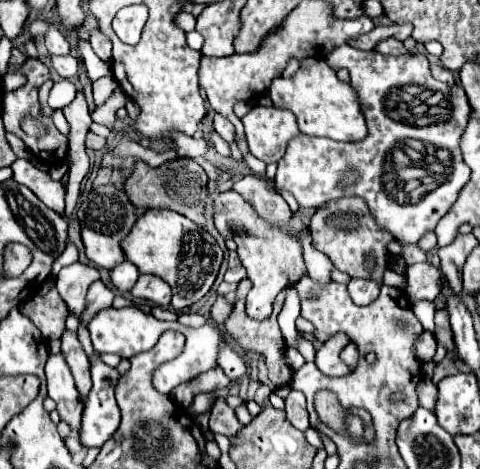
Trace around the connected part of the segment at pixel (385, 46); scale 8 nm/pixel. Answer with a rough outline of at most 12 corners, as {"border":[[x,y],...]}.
{"border":[[385,39],[375,47],[383,55],[407,55],[397,39]]}

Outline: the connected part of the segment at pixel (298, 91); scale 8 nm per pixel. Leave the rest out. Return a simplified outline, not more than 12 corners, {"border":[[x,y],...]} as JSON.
{"border":[[323,59],[269,87],[305,135],[363,141],[357,91]]}

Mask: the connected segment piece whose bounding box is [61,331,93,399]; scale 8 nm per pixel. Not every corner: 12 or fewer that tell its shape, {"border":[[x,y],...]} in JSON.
{"border":[[65,331],[61,353],[85,399],[91,391],[89,359],[77,335]]}

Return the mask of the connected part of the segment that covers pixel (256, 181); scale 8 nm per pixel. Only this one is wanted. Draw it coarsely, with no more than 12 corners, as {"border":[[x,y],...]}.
{"border":[[247,173],[233,189],[267,221],[285,223],[291,209],[261,175]]}

